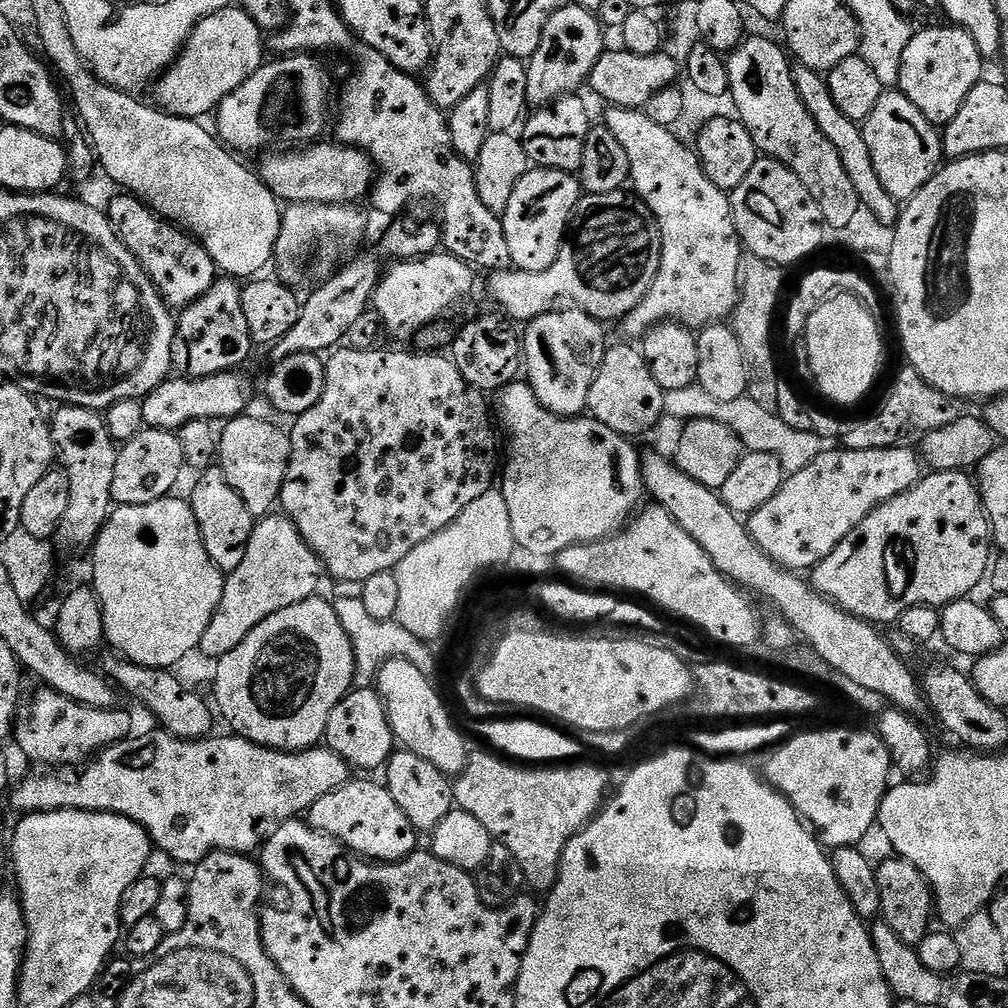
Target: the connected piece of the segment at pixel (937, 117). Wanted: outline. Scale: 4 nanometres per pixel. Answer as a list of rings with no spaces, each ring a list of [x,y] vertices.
[[[943,26],[913,31],[909,45],[901,58],[899,91],[904,93],[933,126],[943,126],[958,114],[966,94],[981,83],[986,61],[981,56],[974,38],[965,28]]]

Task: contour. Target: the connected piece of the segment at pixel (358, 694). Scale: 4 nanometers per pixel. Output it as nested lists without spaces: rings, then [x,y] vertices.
[[[353,687],[345,694],[342,702],[330,710],[324,740],[331,752],[342,757],[353,769],[361,768],[364,774],[372,774],[375,768],[383,769],[398,744],[388,721],[388,711],[384,709],[384,700],[375,687]]]

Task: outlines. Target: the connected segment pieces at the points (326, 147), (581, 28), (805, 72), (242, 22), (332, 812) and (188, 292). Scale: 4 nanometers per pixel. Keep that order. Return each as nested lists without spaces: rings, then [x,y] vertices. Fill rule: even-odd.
[[[313,142],[307,146],[297,147],[295,150],[280,150],[273,156],[268,156],[258,167],[258,175],[265,186],[276,196],[280,202],[288,204],[347,204],[355,205],[369,195],[374,183],[374,165],[371,158],[359,148],[349,148],[347,144],[331,142]]]
[[[576,3],[558,10],[546,22],[538,50],[527,61],[526,98],[529,105],[543,106],[562,96],[575,93],[589,79],[594,64],[606,51],[605,29],[597,13],[586,10]]]
[[[796,66],[792,69],[792,77],[794,86],[798,86],[798,98],[802,98],[802,106],[810,110],[810,118],[814,118],[818,130],[826,134],[829,142],[834,142],[834,150],[838,150],[838,158],[842,158],[842,167],[846,170],[846,175],[850,177],[854,194],[858,194],[861,205],[874,214],[883,226],[893,227],[900,218],[902,208],[886,190],[886,186],[882,186],[882,178],[878,178],[878,170],[874,170],[874,162],[870,158],[870,150],[864,141],[861,125],[857,121],[846,118],[846,114],[838,110],[834,98],[830,98],[827,79],[821,73]]]
[[[229,6],[202,18],[196,29],[188,35],[188,41],[184,43],[183,48],[176,55],[176,59],[160,73],[155,81],[154,89],[156,88],[157,100],[155,103],[174,116],[204,118],[202,116],[207,112],[208,115],[215,113],[220,103],[231,92],[238,90],[238,86],[242,86],[242,82],[246,82],[246,78],[250,78],[250,74],[254,74],[263,66],[266,62],[264,48],[266,52],[265,33],[260,31],[254,18],[250,18],[250,14],[246,14],[243,7]]]
[[[352,778],[338,790],[334,790],[330,794],[322,794],[322,798],[318,798],[318,802],[314,802],[308,809],[307,823],[320,832],[341,840],[349,852],[355,852],[357,856],[367,858],[372,862],[395,864],[397,860],[404,860],[407,856],[411,856],[418,848],[418,844],[416,844],[418,833],[410,822],[410,818],[406,818],[406,814],[402,814],[398,802],[394,802],[394,798],[390,798],[390,790],[383,783],[375,784],[372,778],[360,779],[364,780]]]
[[[121,195],[114,197],[106,207],[108,221],[114,226],[120,241],[144,268],[164,303],[173,310],[187,308],[218,278],[218,269],[211,254],[193,235],[161,217],[136,195]]]

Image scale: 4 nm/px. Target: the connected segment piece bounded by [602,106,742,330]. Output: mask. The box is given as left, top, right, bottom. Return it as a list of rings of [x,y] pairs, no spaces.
[[[609,107],[602,117],[602,124],[610,130],[610,134],[614,134],[614,138],[618,138],[618,146],[626,150],[631,187],[640,201],[651,210],[656,229],[660,231],[660,259],[656,276],[648,286],[648,293],[630,313],[633,326],[639,330],[647,330],[661,322],[707,326],[731,317],[736,311],[739,291],[736,279],[742,245],[740,235],[736,233],[729,193],[723,192],[714,186],[714,182],[710,182],[710,178],[706,178],[699,156],[675,136],[677,133],[673,129],[658,126],[658,122],[646,118],[640,108]]]

